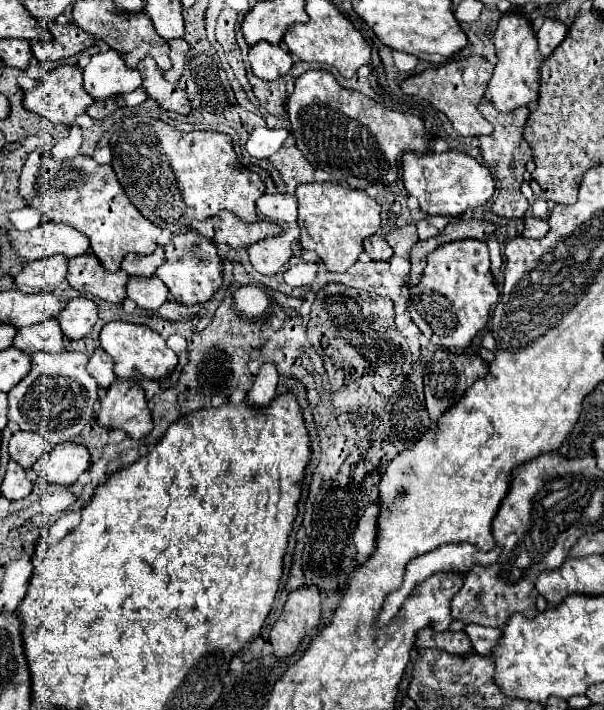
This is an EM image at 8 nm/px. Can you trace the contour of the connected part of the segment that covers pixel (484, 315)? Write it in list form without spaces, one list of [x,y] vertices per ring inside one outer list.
[[[480,239],[452,241],[432,251],[426,261],[428,265],[420,283],[410,289],[408,311],[412,315],[412,323],[442,349],[468,349],[472,339],[486,329],[490,309],[498,301],[498,289],[490,271],[488,247]]]

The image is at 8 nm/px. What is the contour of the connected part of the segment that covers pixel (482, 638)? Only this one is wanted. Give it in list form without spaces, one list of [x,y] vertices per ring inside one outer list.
[[[466,625],[464,633],[470,637],[472,647],[478,655],[490,655],[492,647],[498,643],[500,639],[500,629],[492,629],[492,627],[480,627],[480,625]]]

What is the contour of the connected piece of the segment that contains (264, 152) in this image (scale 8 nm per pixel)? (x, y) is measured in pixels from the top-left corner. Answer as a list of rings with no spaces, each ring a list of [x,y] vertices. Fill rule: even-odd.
[[[256,127],[246,143],[246,151],[254,157],[254,159],[268,159],[272,153],[276,153],[286,137],[288,137],[288,129],[270,129],[270,127]]]

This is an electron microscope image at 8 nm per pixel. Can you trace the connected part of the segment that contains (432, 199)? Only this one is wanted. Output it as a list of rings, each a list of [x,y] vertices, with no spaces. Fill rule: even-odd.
[[[444,151],[430,155],[406,153],[402,157],[402,181],[410,195],[420,203],[420,209],[428,215],[450,215],[458,217],[468,207],[484,205],[494,193],[494,181],[490,171],[474,157],[460,151]]]

